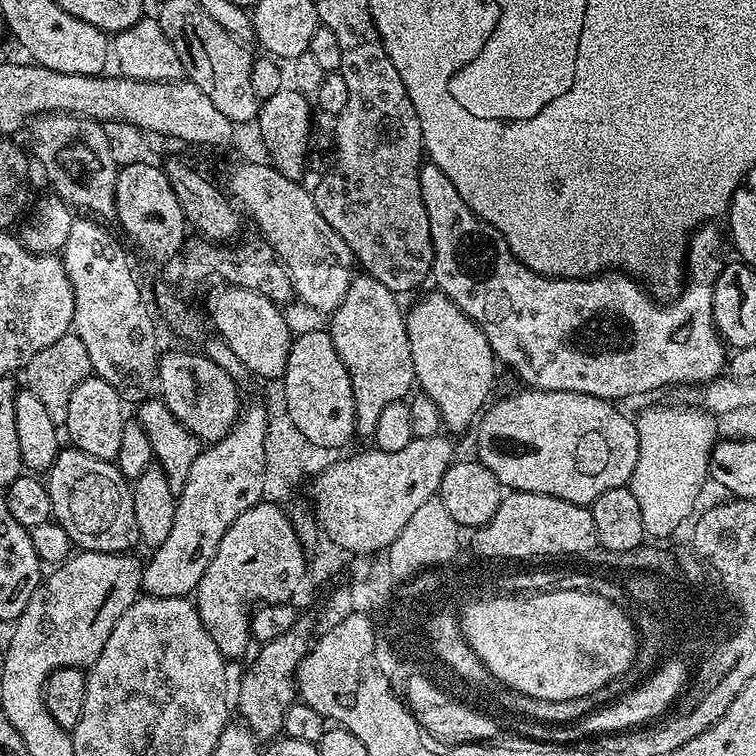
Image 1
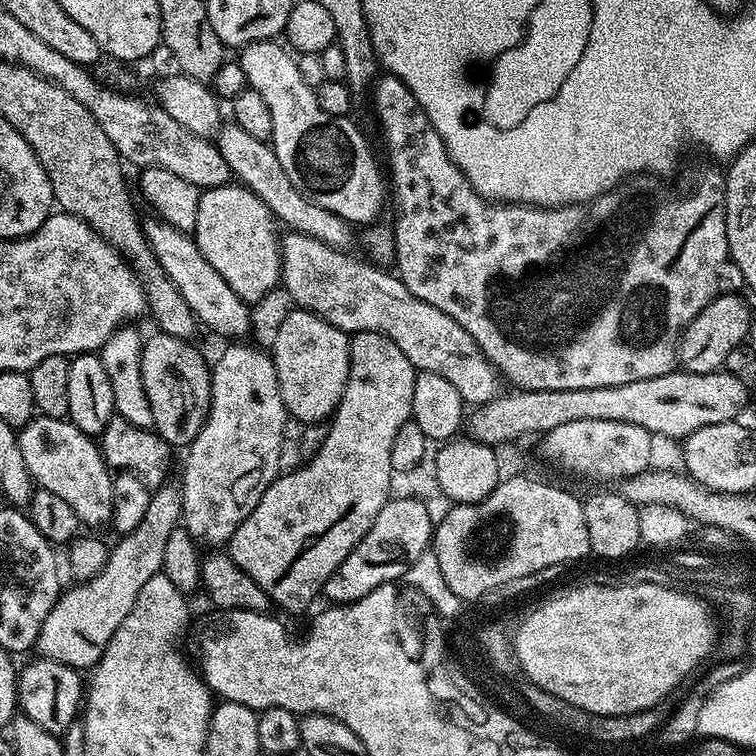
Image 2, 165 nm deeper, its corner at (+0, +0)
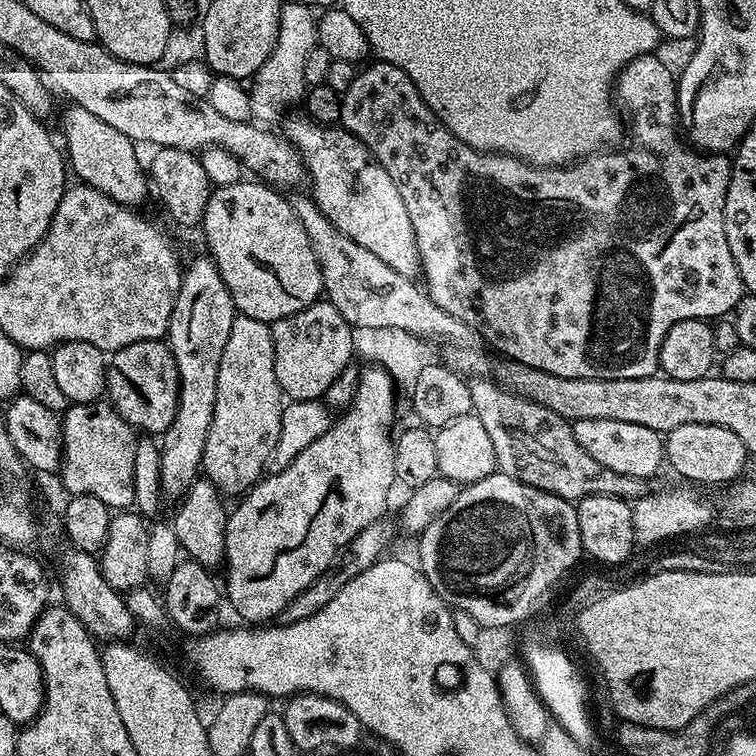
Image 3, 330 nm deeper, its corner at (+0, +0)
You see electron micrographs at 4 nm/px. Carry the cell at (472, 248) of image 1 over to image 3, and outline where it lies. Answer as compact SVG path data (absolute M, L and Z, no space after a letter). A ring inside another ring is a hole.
M649 54L647 56L634 58L621 72L618 73L618 75L616 75L614 96L618 101L619 111L626 117L626 124L630 129L630 136L632 132L632 145L630 145L629 148L620 146L615 150L601 150L599 152L594 152L591 156L583 157L573 163L565 164L563 166L537 166L535 164L528 164L525 160L519 160L517 156L506 156L503 152L483 152L477 148L466 146L466 142L462 142L458 139L456 135L454 135L454 133L437 118L434 114L434 110L430 110L430 106L426 106L422 94L418 94L418 90L414 86L412 79L407 76L397 64L372 62L372 65L370 65L369 68L361 67L356 73L354 82L350 82L350 90L343 92L340 97L340 105L342 106L340 124L348 132L354 133L355 136L371 150L372 157L374 157L374 159L388 171L390 178L394 178L394 182L398 186L398 194L402 194L402 202L406 202L406 214L410 214L410 226L414 226L414 238L418 242L422 284L426 289L428 296L438 306L442 306L442 310L446 310L446 314L454 314L454 318L462 318L462 322L474 326L474 330L480 335L481 341L483 341L485 345L493 344L493 346L497 348L497 350L495 349L497 353L503 354L507 359L517 364L525 364L534 370L542 370L546 374L554 374L555 376L561 376L562 378L646 378L647 376L655 376L660 367L660 347L666 338L666 334L670 330L670 326L674 326L683 320L707 320L712 322L717 318L727 317L729 313L735 309L738 301L746 294L746 289L742 282L742 274L734 262L734 254L730 254L730 242L726 242L724 207L726 206L726 190L730 186L730 178L732 177L732 160L724 154L705 154L686 143L685 137L678 127L678 117L676 115L677 77L674 75L674 72L671 72L671 70L668 69L667 62L659 60L658 57L659 55Z

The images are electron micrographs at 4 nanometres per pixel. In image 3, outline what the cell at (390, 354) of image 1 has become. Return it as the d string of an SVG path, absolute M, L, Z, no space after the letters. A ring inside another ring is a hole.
M368 366L366 368L360 373L357 393L354 394L352 404L342 412L342 415L333 423L332 427L328 429L328 432L322 434L322 438L318 438L318 442L310 442L310 446L306 446L306 450L302 450L302 454L298 454L298 458L294 458L294 462L290 462L290 466L286 466L286 470L265 475L263 479L253 484L252 487L248 489L243 499L239 501L241 504L238 505L236 509L234 507L231 509L228 517L228 525L224 531L226 534L224 564L226 565L226 569L228 568L228 577L222 580L222 584L226 589L227 603L228 600L232 603L233 610L244 619L241 621L275 621L283 608L288 605L297 594L302 590L306 590L306 586L313 584L326 569L332 567L332 565L336 563L344 547L346 547L354 537L358 534L362 534L362 530L366 530L366 526L370 526L370 522L381 519L381 517L387 513L384 511L388 508L388 495L392 492L392 484L395 485L397 483L396 471L394 470L394 450L396 446L394 443L394 432L391 432L391 428L392 423L396 420L396 388L398 388L398 384L386 368L381 368L379 366Z

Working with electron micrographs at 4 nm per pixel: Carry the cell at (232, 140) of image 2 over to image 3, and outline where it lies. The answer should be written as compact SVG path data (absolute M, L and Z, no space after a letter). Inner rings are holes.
M293 195L291 201L294 214L298 214L320 263L324 279L323 295L348 324L352 327L394 326L429 342L448 340L444 342L454 348L481 347L482 341L474 326L462 322L462 318L454 318L454 314L446 314L446 310L434 303L416 280L398 274L398 270L390 270L382 258L370 254L366 246L358 246L354 238L342 234L342 230L338 230L334 222L322 214L311 195Z

